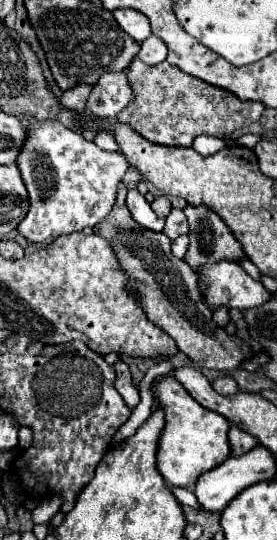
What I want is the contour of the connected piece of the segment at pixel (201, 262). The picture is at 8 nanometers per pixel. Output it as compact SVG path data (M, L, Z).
M186 207L184 213L190 225L190 247L184 255L184 261L194 271L220 261L240 263L246 259L242 245L234 239L218 215L212 215L212 211L206 207Z

